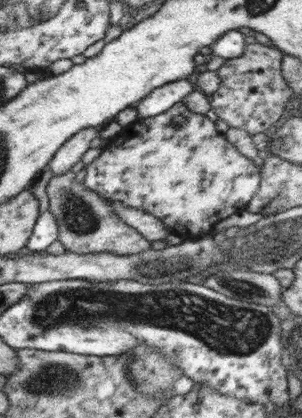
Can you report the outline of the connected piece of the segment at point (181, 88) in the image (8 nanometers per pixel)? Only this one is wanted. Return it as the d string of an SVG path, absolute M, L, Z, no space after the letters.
M179 80L154 89L146 98L135 105L138 119L147 119L161 115L181 103L195 87L187 80Z

